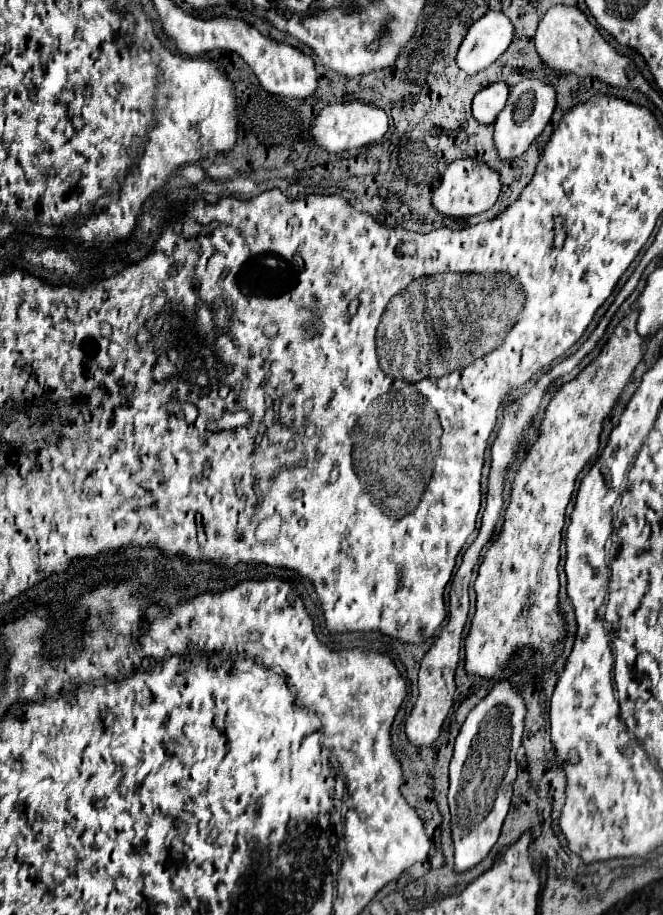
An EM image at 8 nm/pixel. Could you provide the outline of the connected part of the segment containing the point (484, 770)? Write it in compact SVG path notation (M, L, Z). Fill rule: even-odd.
M510 680L494 684L486 698L464 720L450 762L448 804L452 814L454 868L466 872L488 856L498 840L502 822L510 808L512 786L518 772L518 748L522 742L526 704L518 686Z

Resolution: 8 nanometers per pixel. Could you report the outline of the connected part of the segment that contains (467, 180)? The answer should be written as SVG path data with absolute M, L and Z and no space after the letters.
M470 158L456 160L446 168L440 186L432 194L432 208L436 212L440 212L444 218L470 218L470 216L478 216L478 214L486 212L488 208L492 208L492 204L498 198L498 192L500 192L498 172L494 172L488 166L474 162Z

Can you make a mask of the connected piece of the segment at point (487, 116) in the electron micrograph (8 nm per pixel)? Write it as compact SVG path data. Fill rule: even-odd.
M504 82L492 84L484 90L480 90L472 100L472 116L478 124L490 126L494 118L500 114L508 98L508 86Z

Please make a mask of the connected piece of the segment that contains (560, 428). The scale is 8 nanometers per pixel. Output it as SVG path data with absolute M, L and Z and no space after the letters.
M628 314L614 330L602 352L590 362L578 378L572 382L560 386L542 420L538 440L530 448L530 454L526 454L522 466L514 474L512 480L512 492L510 492L510 504L504 514L504 526L502 534L492 542L488 548L480 568L478 578L474 582L476 590L476 612L470 624L470 630L464 640L466 648L466 670L470 674L478 674L482 678L492 678L496 672L506 668L506 662L510 656L522 648L532 646L536 650L534 662L538 668L550 666L554 658L558 656L558 646L564 640L564 620L558 612L558 562L560 562L560 544L562 544L562 528L564 528L564 512L570 502L576 476L584 470L584 466L590 462L590 458L598 450L598 436L602 430L602 420L612 412L622 388L630 382L632 370L642 358L642 346L644 338L636 334L636 314Z

